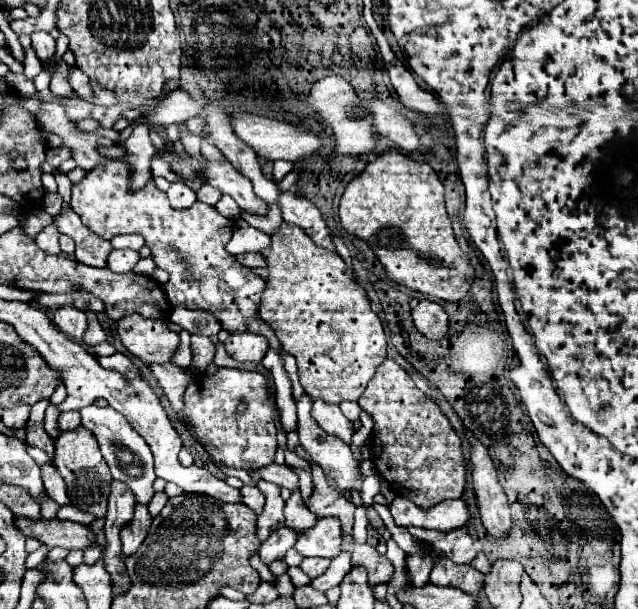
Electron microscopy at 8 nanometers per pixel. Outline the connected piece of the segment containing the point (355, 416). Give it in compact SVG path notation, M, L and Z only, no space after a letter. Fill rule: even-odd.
M344 401L344 403L340 403L340 409L344 411L344 415L350 419L350 421L358 421L360 419L360 405L358 403L354 403L354 401Z

